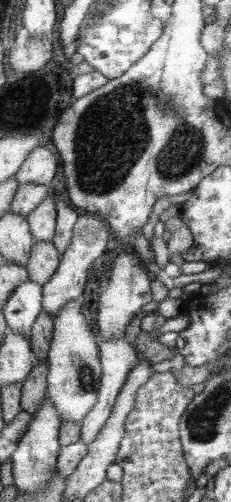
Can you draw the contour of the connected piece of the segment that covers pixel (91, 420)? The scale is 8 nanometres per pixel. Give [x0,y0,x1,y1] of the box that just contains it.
[80,335,139,445]

